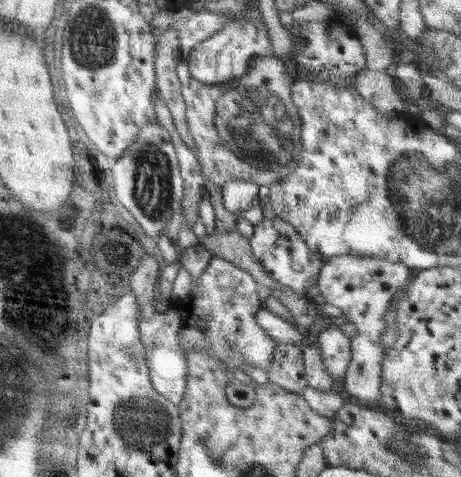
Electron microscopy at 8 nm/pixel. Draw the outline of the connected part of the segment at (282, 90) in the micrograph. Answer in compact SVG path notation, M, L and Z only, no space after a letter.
M187 53L184 54L185 58L178 63L176 72L181 82L181 95L183 96L186 112L185 112L185 123L188 127L188 132L192 135L193 143L196 147L196 153L198 153L197 161L201 166L201 174L205 180L209 180L215 187L215 189L220 189L227 182L234 180L246 180L248 182L253 182L257 185L271 185L279 180L282 180L285 176L288 176L296 167L297 160L296 156L303 151L302 148L302 138L301 138L301 120L297 108L293 105L291 99L291 88L293 81L297 77L297 72L295 68L290 63L289 59L275 57L273 54L270 56L260 56L254 57L251 61L251 69L244 76L239 77L235 81L230 83L218 84L218 85L207 85L202 84L199 80L193 78L189 73L189 68L187 65Z

